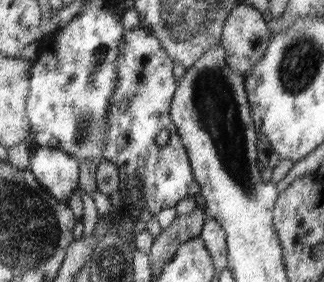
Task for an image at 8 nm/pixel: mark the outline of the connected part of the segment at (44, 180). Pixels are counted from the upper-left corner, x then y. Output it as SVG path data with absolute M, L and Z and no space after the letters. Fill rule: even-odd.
M37 147L30 157L29 169L41 186L60 201L68 202L69 196L79 186L80 161L62 149Z

